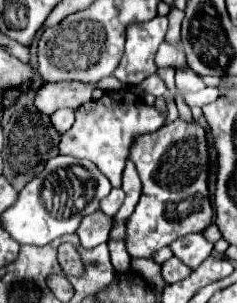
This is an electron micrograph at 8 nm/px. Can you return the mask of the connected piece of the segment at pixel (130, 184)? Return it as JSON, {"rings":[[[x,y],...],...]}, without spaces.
{"rings":[[[128,159],[126,161],[126,169],[124,169],[124,181],[122,181],[122,189],[126,193],[126,201],[124,205],[120,207],[118,215],[114,217],[116,221],[116,227],[110,231],[110,239],[122,239],[124,241],[124,225],[126,225],[126,219],[132,215],[138,199],[140,199],[140,177],[134,169],[134,163]]]}

